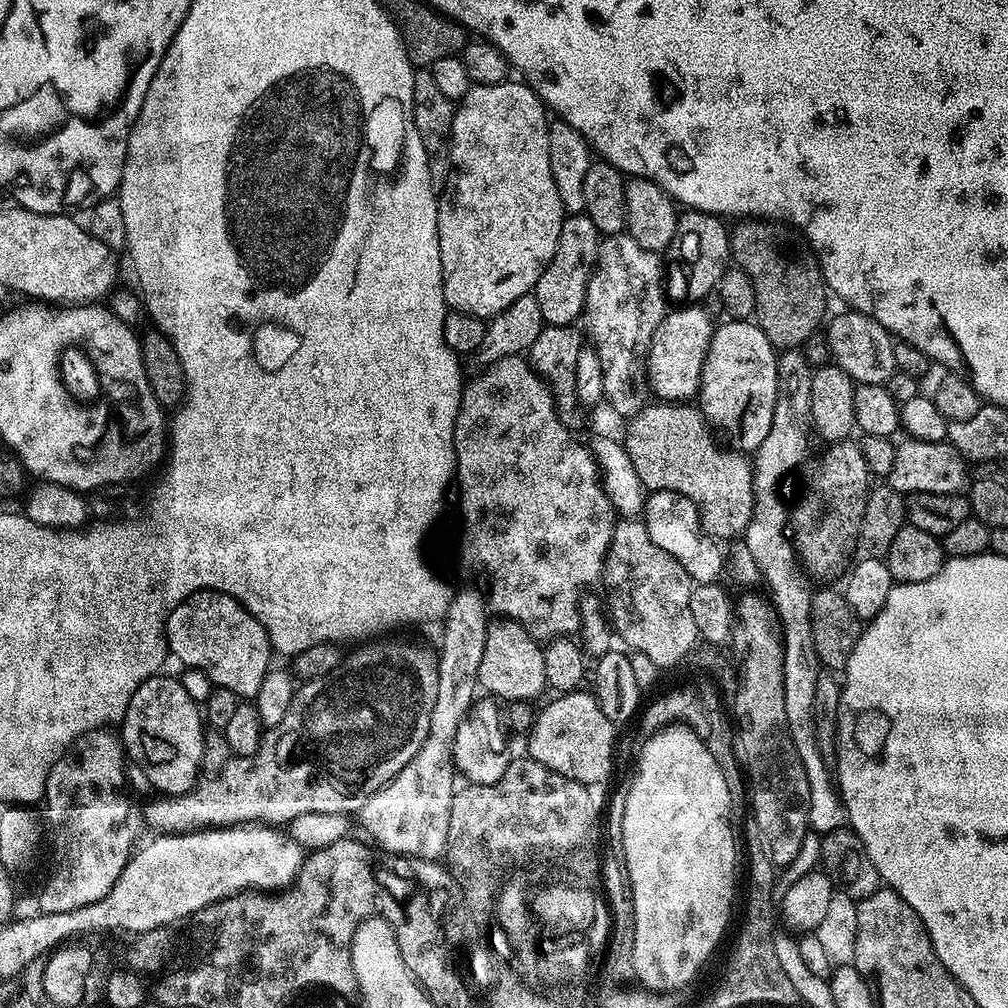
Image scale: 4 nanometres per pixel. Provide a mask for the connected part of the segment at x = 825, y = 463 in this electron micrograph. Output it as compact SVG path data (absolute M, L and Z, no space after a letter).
M851 439L838 440L827 445L821 456L812 460L812 465L804 472L804 485L800 488L800 505L790 512L790 532L794 537L794 548L798 553L799 563L808 572L813 572L820 582L832 582L835 576L843 577L857 555L856 543L858 530L862 522L864 504L870 491L870 473L866 458L862 458L859 443Z

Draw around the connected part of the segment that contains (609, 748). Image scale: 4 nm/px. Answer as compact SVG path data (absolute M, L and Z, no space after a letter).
M575 690L557 695L536 713L532 729L527 732L527 755L542 766L576 780L579 784L597 786L612 776L618 743L617 725L602 712L591 691Z

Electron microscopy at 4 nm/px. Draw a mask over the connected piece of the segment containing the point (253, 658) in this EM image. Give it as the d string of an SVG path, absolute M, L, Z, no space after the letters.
M205 590L185 598L168 615L164 634L167 651L172 651L184 668L202 670L215 687L234 690L241 698L256 697L258 686L262 686L262 678L266 678L273 663L274 649L265 629L239 600L225 592Z

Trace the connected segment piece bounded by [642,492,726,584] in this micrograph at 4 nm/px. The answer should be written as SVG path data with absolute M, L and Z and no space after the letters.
M652 492L644 501L642 519L650 539L662 546L666 554L678 558L696 584L710 584L721 579L726 568L726 556L715 539L702 534L700 511L696 505L677 492Z

